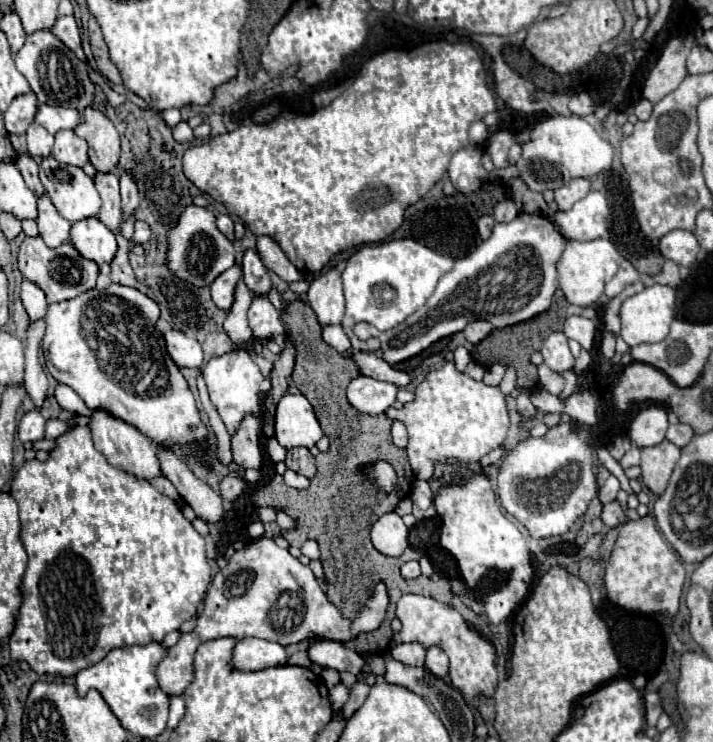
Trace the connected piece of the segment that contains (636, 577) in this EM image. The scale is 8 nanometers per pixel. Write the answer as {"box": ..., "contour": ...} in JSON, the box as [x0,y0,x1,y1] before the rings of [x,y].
{"box":[605,515,685,617],"contour":[[[651,515],[623,523],[623,535],[611,551],[605,573],[605,589],[611,603],[639,613],[663,613],[673,617],[679,609],[685,569],[673,547],[659,533]]]}

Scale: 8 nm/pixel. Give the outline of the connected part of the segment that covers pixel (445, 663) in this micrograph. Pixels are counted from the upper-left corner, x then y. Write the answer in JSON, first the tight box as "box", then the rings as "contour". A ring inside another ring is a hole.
{"box":[425,647,449,677],"contour":[[[429,647],[427,649],[425,665],[437,677],[445,677],[449,673],[449,659],[441,647]]]}

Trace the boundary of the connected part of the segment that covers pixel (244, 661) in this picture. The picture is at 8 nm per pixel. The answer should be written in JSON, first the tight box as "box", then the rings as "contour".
{"box":[233,637,287,671],"contour":[[[247,637],[233,651],[233,667],[241,671],[259,671],[287,663],[287,649],[281,643]]]}

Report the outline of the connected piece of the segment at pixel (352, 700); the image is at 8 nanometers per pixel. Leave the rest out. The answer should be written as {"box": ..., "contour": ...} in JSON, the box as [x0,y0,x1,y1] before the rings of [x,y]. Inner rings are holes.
{"box":[341,681,371,719],"contour":[[[355,681],[355,685],[349,689],[349,701],[347,701],[345,707],[341,709],[341,715],[343,715],[345,719],[351,717],[353,711],[357,711],[357,709],[363,705],[363,701],[365,701],[367,695],[369,695],[369,689],[371,689],[371,685],[367,685],[365,681]]]}

